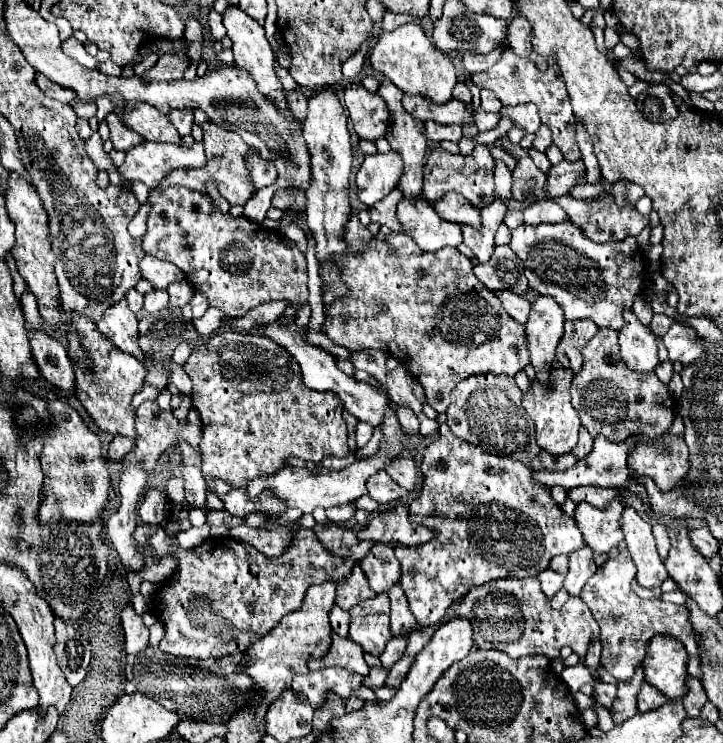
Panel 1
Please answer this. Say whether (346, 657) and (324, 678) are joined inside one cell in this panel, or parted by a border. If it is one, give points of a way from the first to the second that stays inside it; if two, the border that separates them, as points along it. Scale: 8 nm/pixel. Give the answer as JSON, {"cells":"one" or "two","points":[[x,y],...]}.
{"cells":"two","points":[[310,671],[318,671],[319,669],[338,665],[340,668],[359,674],[364,678]]}

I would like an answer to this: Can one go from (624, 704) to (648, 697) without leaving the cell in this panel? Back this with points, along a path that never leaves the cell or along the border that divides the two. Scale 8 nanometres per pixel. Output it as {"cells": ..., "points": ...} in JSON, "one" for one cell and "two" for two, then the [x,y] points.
{"cells":"two","points":[[638,712],[637,695],[641,690],[641,685],[643,684],[644,680]]}

